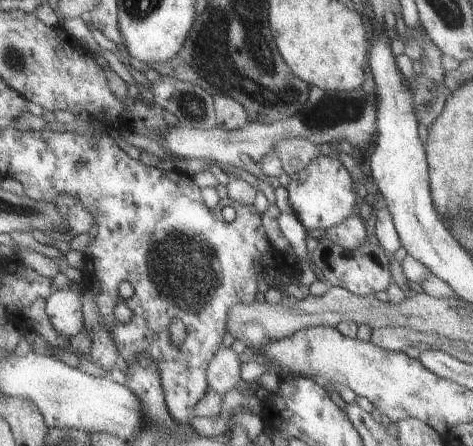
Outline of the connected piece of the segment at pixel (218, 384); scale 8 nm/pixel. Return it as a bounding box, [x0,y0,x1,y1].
[205,347,243,394]

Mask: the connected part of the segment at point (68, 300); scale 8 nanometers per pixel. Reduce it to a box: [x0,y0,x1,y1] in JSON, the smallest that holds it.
[44,278,81,338]

